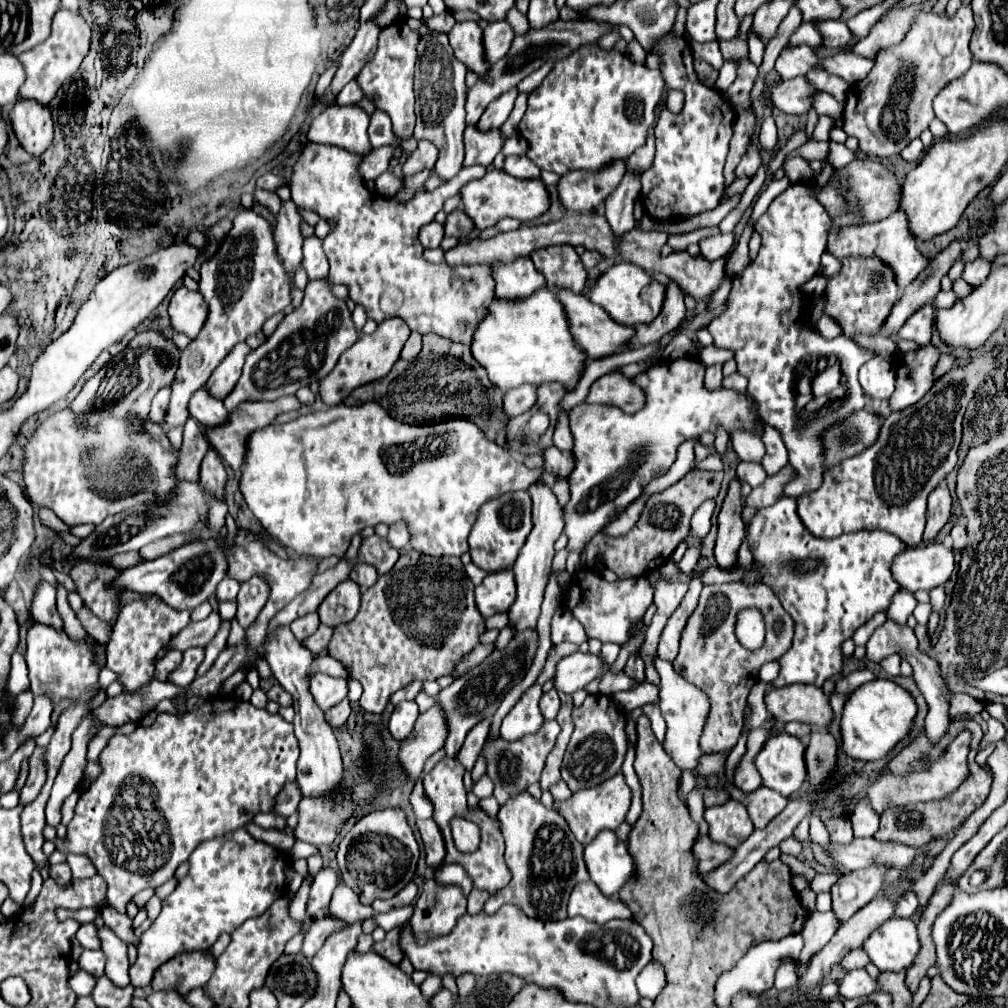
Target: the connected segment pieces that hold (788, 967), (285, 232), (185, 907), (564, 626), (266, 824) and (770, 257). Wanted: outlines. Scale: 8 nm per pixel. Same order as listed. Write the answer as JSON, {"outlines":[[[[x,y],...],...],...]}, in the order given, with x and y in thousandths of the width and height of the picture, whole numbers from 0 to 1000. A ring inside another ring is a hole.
{"outlines":[[[[775,956],[769,966],[769,980],[771,982],[783,982],[791,978],[791,968],[789,968],[789,956]]],[[[291,198],[279,200],[279,208],[275,212],[275,224],[271,226],[273,230],[273,240],[277,246],[277,254],[281,254],[281,262],[285,262],[285,270],[293,272],[293,266],[301,258],[301,232],[299,232],[299,222],[301,214],[297,212],[295,204]]],[[[237,821],[233,825],[223,827],[221,831],[205,833],[197,837],[197,841],[188,849],[188,867],[176,877],[174,885],[164,891],[160,907],[154,911],[150,921],[142,925],[140,935],[136,938],[136,954],[130,958],[130,976],[132,978],[148,978],[152,972],[154,962],[176,948],[178,944],[191,944],[191,942],[205,942],[213,937],[219,925],[231,925],[241,917],[245,911],[259,909],[277,889],[283,887],[283,859],[285,859],[285,847],[279,847],[271,839],[253,833],[243,821]]],[[[551,607],[547,619],[547,635],[549,639],[568,637],[574,641],[578,635],[582,635],[582,631],[578,627],[578,621],[564,607]]],[[[267,806],[267,808],[257,808],[257,810],[251,812],[251,815],[253,815],[255,819],[261,819],[261,821],[277,821],[277,823],[283,823],[283,819],[285,819],[285,813],[279,812],[279,810],[273,810],[271,806]]],[[[785,183],[779,190],[775,190],[765,204],[761,206],[761,210],[749,220],[749,228],[755,234],[755,248],[751,252],[751,256],[743,262],[741,268],[737,268],[735,272],[729,274],[727,278],[727,288],[723,292],[723,306],[709,315],[701,326],[708,337],[711,345],[721,345],[729,349],[729,357],[731,357],[731,369],[737,371],[742,376],[741,389],[743,393],[747,393],[753,399],[753,413],[765,421],[767,425],[771,425],[779,437],[779,442],[783,446],[783,460],[787,464],[791,464],[793,474],[786,475],[783,480],[779,480],[777,484],[777,492],[793,493],[797,490],[803,490],[807,486],[813,484],[813,480],[816,478],[816,446],[813,440],[813,429],[816,429],[816,425],[820,421],[828,421],[830,413],[840,413],[844,411],[844,407],[848,405],[858,405],[858,395],[856,395],[856,385],[850,377],[850,369],[854,365],[854,361],[858,361],[862,355],[866,355],[868,351],[854,347],[846,337],[842,337],[840,333],[830,333],[826,337],[820,337],[809,329],[805,329],[799,323],[799,308],[797,308],[797,300],[799,300],[799,292],[795,292],[795,282],[805,278],[811,270],[813,270],[813,258],[814,252],[818,250],[818,242],[820,242],[820,230],[824,226],[824,214],[820,212],[820,208],[811,200],[809,196],[809,188],[801,183]],[[830,363],[832,371],[834,371],[834,379],[832,379],[832,393],[822,391],[822,397],[807,407],[801,413],[795,413],[795,409],[799,407],[791,407],[791,377],[795,375],[793,369],[795,367],[809,367],[816,369],[820,365]]]]}

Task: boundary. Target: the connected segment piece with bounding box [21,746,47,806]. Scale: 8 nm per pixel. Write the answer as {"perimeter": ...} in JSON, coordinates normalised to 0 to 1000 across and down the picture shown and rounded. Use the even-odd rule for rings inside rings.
{"perimeter":[[[35,740],[31,752],[29,752],[29,770],[25,780],[21,782],[21,798],[27,800],[43,782],[45,774],[47,774],[47,756],[45,756],[45,746],[47,742]]]}

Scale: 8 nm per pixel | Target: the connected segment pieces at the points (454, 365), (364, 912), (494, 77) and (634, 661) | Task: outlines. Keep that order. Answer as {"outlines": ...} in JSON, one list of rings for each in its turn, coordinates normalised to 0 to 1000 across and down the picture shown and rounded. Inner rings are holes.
{"outlines":[[[[422,331],[420,333],[420,347],[416,349],[414,355],[410,357],[394,357],[390,367],[374,379],[366,379],[358,385],[354,385],[342,399],[348,401],[360,401],[360,399],[376,399],[390,417],[404,421],[404,423],[422,423],[422,421],[432,421],[439,419],[445,415],[463,415],[471,419],[479,431],[485,437],[491,437],[493,440],[499,442],[499,421],[503,421],[503,413],[499,411],[499,389],[485,381],[481,365],[467,353],[467,347],[459,341],[451,341],[436,331]]],[[[340,875],[332,881],[326,903],[332,911],[336,911],[344,917],[360,915],[360,913],[370,909],[370,901],[358,897],[356,889],[352,889],[352,885],[348,885],[348,881],[344,881]]],[[[551,20],[535,30],[525,28],[525,32],[521,36],[511,36],[507,50],[503,52],[503,56],[499,60],[495,60],[493,63],[489,63],[489,67],[483,71],[481,79],[475,79],[463,93],[463,123],[471,123],[471,119],[475,119],[475,115],[481,111],[481,107],[493,99],[497,93],[501,93],[503,89],[511,87],[521,75],[525,75],[527,71],[535,69],[539,65],[539,62],[547,60],[547,62],[555,62],[564,58],[570,50],[578,48],[578,46],[586,46],[592,44],[596,36],[604,34],[610,28],[610,24],[604,22],[590,22],[590,20]]],[[[629,648],[624,652],[619,663],[619,668],[633,678],[640,675],[639,657],[633,648]]]]}

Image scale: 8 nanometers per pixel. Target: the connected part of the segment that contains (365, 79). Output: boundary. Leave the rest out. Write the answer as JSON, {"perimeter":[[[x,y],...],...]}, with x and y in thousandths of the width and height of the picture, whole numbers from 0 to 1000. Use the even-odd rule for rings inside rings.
{"perimeter":[[[392,22],[376,34],[376,48],[372,56],[360,65],[356,73],[356,85],[374,107],[382,109],[390,119],[390,129],[396,137],[406,137],[412,127],[412,93],[410,93],[410,67],[412,67],[412,44],[416,34],[402,22]]]}

